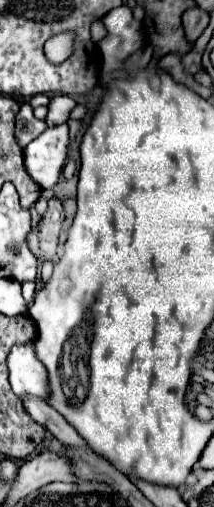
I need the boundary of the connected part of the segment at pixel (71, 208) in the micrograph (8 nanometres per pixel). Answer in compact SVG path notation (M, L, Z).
M65 197L63 199L63 205L65 205L65 223L63 223L63 233L61 233L61 237L59 237L59 243L63 243L65 241L65 237L67 237L67 229L71 227L71 221L73 221L73 215L75 215L75 209L77 209L77 203L75 203L75 199L73 197Z

